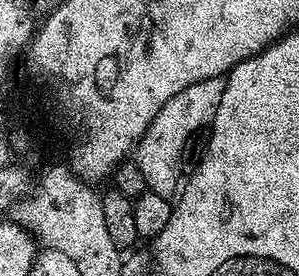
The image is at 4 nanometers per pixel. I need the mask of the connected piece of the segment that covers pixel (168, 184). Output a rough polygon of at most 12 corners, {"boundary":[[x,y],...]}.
{"boundary":[[178,91],[134,150],[151,192],[182,181],[182,143],[211,124]]}

